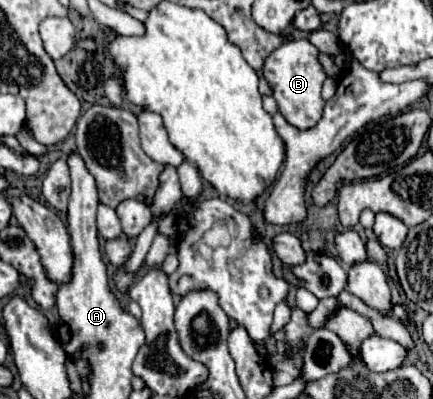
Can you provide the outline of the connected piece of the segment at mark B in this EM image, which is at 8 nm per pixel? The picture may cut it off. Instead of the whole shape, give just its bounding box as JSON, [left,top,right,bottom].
[264,40,326,130]

